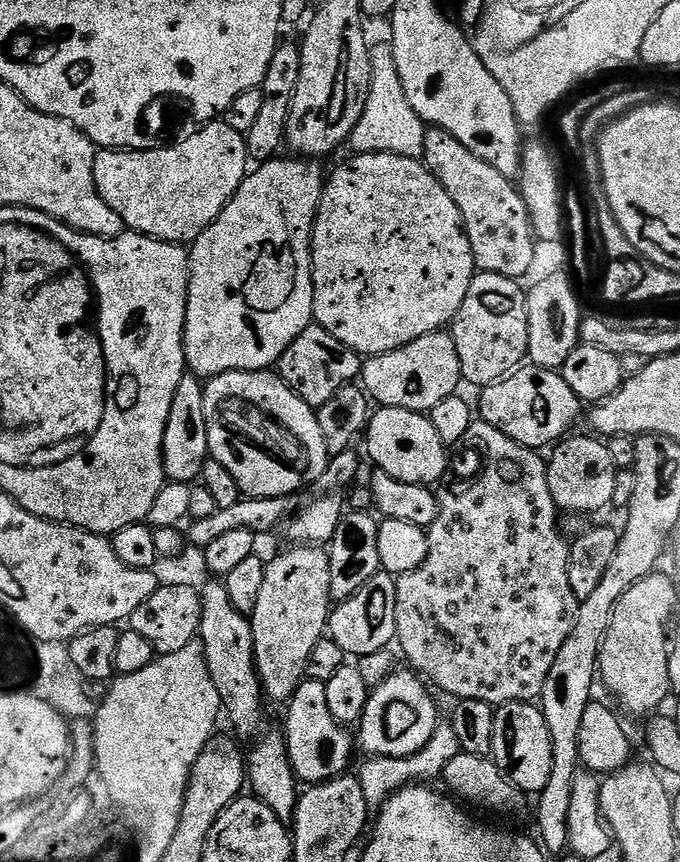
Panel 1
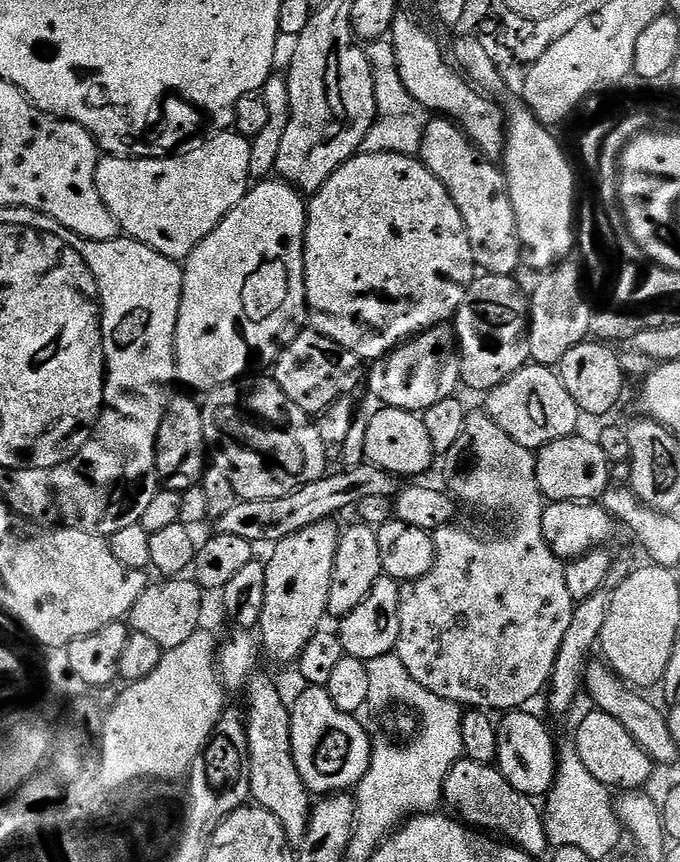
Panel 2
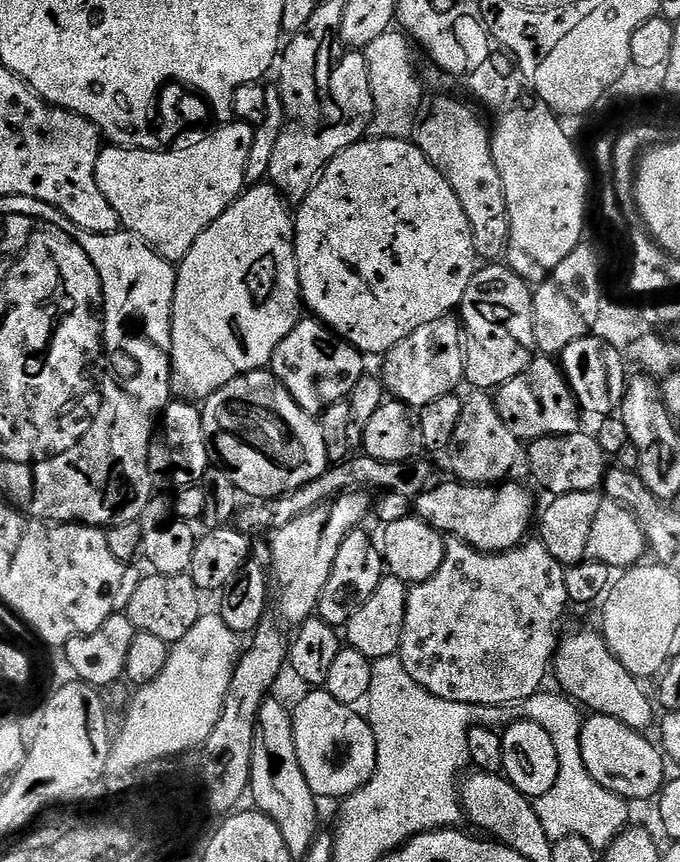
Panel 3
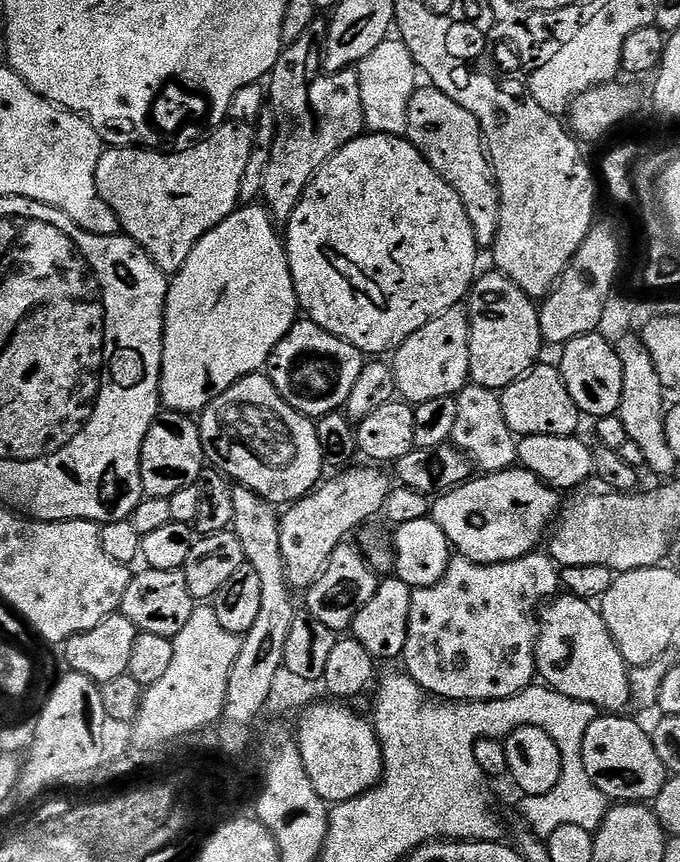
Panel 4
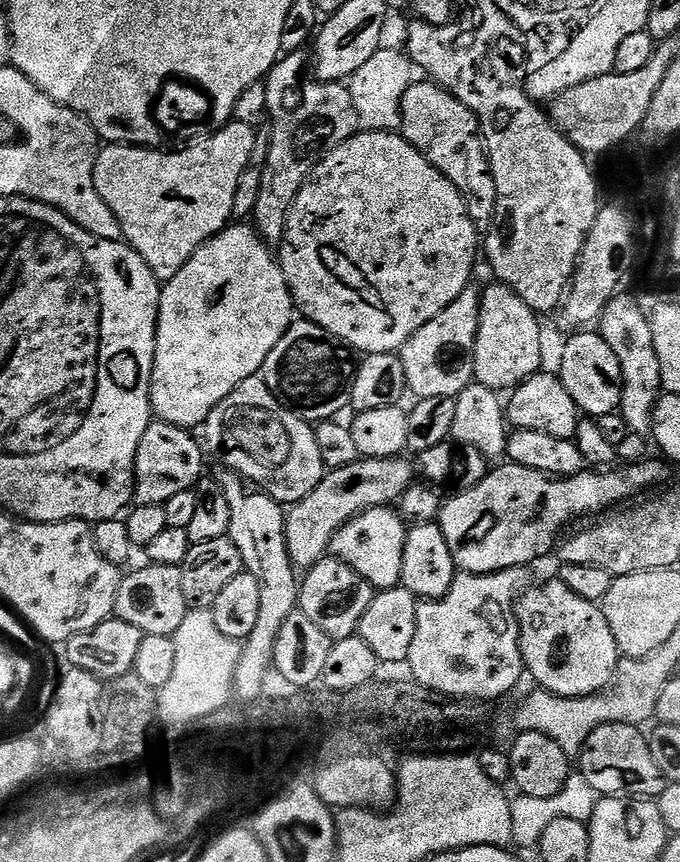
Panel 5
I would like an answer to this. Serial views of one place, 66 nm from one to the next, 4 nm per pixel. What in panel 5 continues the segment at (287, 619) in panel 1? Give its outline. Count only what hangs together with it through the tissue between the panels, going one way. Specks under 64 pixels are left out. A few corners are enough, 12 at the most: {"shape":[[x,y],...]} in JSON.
{"shape":[[403,455],[325,471],[286,512],[300,570],[329,555],[334,534],[392,506],[417,479]]}

